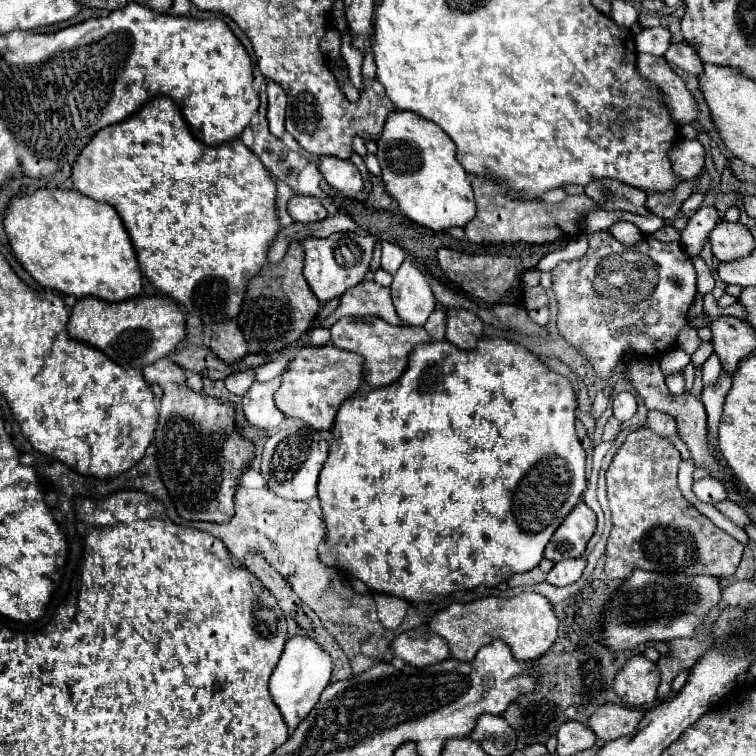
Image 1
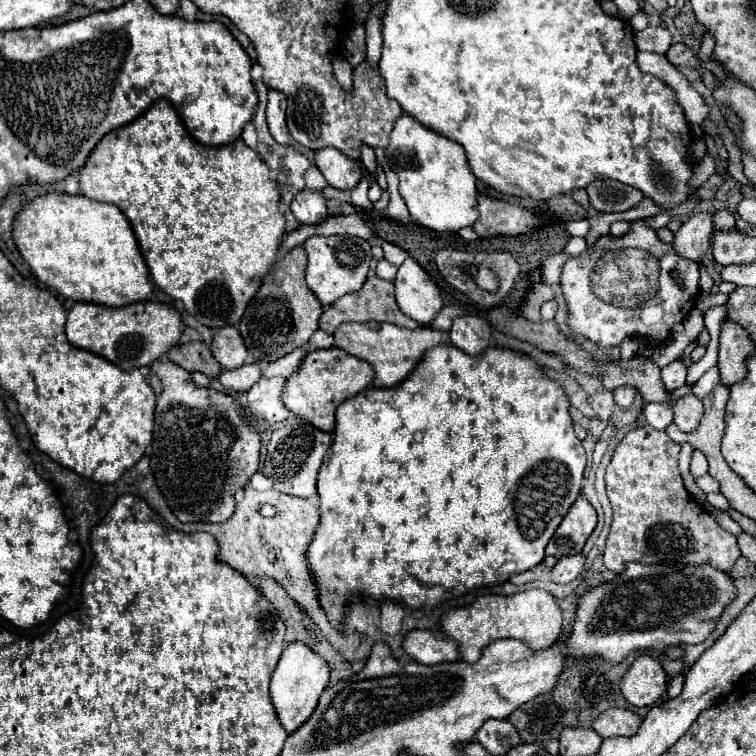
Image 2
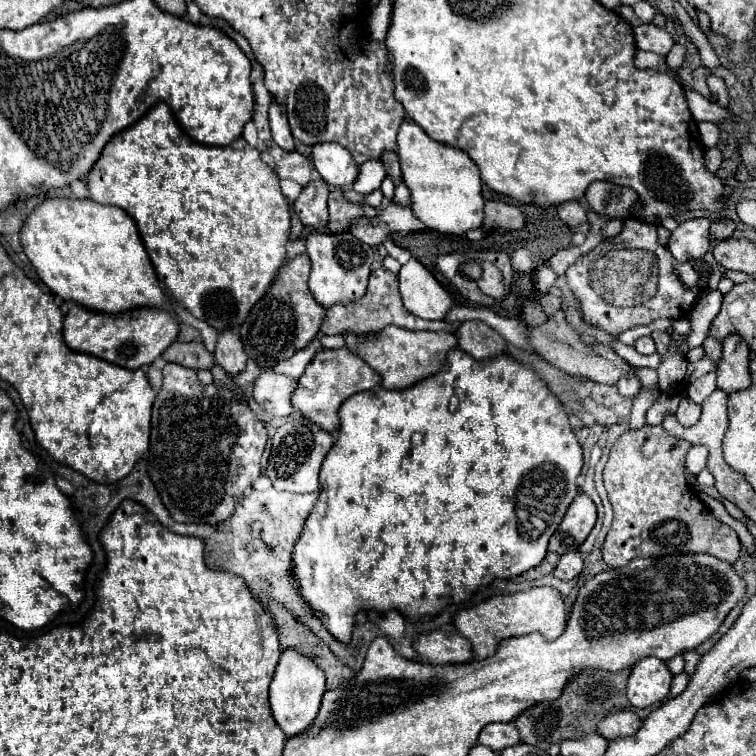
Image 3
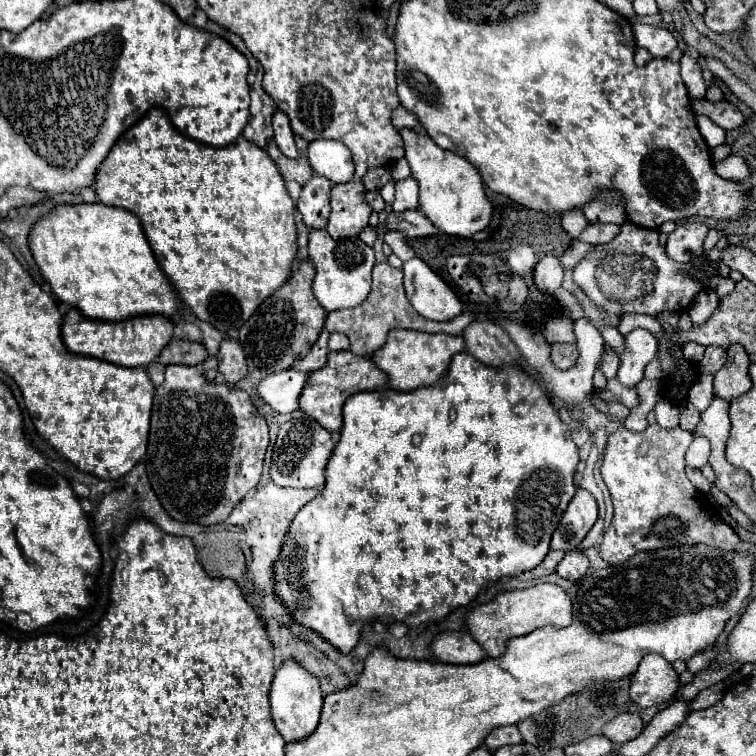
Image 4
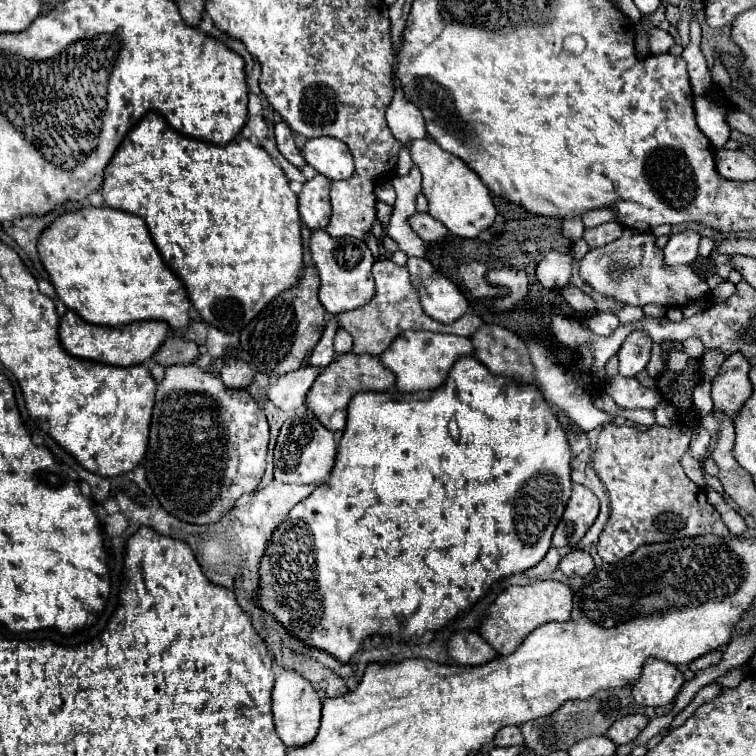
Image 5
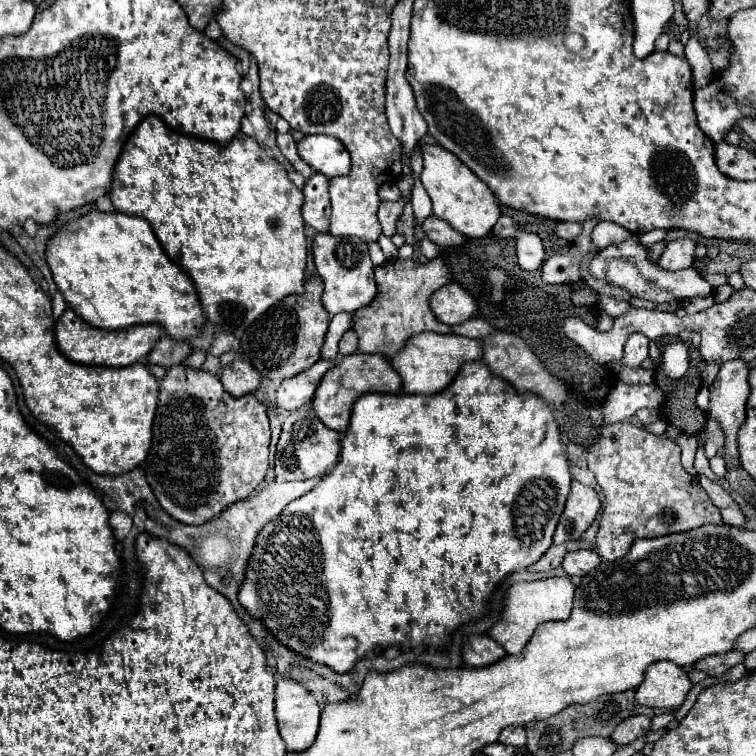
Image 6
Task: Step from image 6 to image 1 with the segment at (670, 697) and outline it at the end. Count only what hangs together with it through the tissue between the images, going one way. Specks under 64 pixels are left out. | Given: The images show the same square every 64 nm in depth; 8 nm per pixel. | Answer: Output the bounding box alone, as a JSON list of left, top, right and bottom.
[616,656,660,706]

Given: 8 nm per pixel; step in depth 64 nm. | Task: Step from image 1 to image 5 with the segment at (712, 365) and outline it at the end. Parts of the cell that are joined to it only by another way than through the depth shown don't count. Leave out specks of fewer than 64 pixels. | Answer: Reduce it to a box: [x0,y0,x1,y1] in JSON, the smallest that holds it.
[694,380,712,416]

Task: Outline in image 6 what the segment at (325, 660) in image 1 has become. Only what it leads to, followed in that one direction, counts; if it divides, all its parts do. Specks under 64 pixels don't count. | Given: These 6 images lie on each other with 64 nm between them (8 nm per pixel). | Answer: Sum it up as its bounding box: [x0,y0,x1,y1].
[276,678,320,752]

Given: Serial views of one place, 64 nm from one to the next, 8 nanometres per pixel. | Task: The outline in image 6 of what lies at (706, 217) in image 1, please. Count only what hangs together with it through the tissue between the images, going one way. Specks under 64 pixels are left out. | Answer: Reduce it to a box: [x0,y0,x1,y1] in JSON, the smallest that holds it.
[658,238,696,272]

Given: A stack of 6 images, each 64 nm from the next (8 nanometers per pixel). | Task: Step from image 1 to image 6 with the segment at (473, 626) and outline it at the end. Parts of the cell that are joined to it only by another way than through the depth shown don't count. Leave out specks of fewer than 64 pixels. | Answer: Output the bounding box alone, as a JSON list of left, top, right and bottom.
[490,576,574,654]

